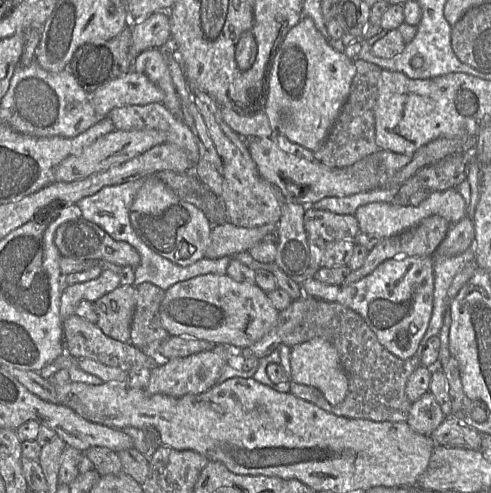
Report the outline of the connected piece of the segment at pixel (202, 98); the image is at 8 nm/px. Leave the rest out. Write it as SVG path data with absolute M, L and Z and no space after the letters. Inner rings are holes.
M190 87L190 93L200 111L208 134L224 167L224 182L221 198L223 199L228 222L238 227L259 227L269 223L278 224L281 218L279 202L272 189L272 184L263 179L249 153L247 143L233 131L222 119L220 106L207 93Z

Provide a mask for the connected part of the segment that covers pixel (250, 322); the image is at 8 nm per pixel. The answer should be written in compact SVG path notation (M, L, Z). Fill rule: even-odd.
M203 274L165 290L159 314L162 326L172 336L193 337L242 349L271 330L279 311L256 283L237 282L227 274Z

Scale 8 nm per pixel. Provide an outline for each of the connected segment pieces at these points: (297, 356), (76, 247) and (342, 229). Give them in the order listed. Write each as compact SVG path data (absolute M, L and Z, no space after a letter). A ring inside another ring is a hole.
M313 338L291 347L290 365L291 381L317 388L331 405L338 405L345 399L348 379L338 352L329 341L323 338Z
M83 217L61 224L54 243L60 254L74 259L93 259L113 267L136 267L140 255L124 241L116 241L102 228Z
M309 207L305 209L303 224L309 236L321 237L326 242L354 240L360 232L355 215L341 215Z

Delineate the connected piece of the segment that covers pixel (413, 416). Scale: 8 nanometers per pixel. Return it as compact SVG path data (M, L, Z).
M428 391L411 404L406 423L417 434L430 434L445 420L435 397Z

